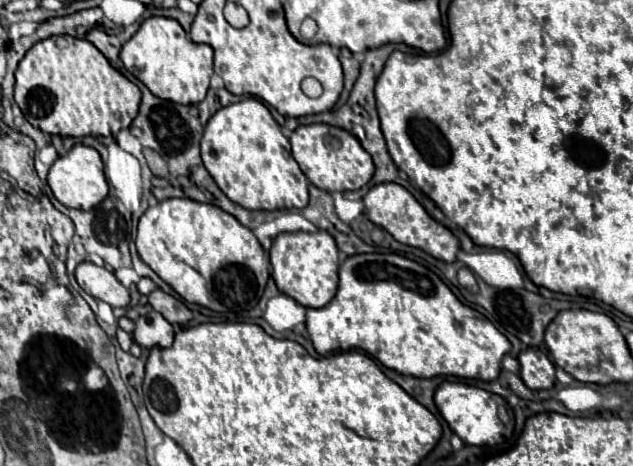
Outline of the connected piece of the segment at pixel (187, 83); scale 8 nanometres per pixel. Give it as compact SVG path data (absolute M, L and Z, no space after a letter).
M151 16L141 24L137 34L123 44L121 62L125 70L141 80L157 98L177 104L201 102L213 76L213 48L191 42L177 20L163 16Z

